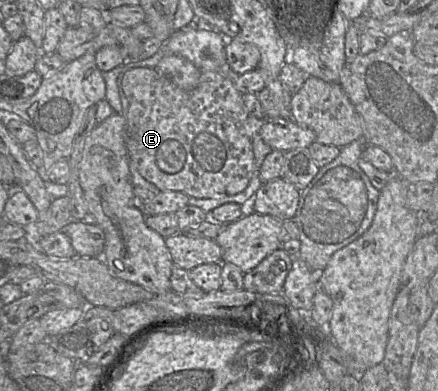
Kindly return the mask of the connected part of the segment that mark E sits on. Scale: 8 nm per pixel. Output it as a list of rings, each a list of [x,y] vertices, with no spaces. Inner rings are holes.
[[[136,67],[128,69],[119,76],[118,86],[122,105],[121,114],[126,120],[125,146],[129,158],[130,171],[137,170],[159,192],[181,192],[190,198],[227,197],[245,190],[254,172],[254,155],[251,140],[243,132],[243,123],[248,114],[242,102],[241,93],[235,88],[228,77],[218,71],[202,71],[197,87],[187,91],[176,86],[154,67]]]

